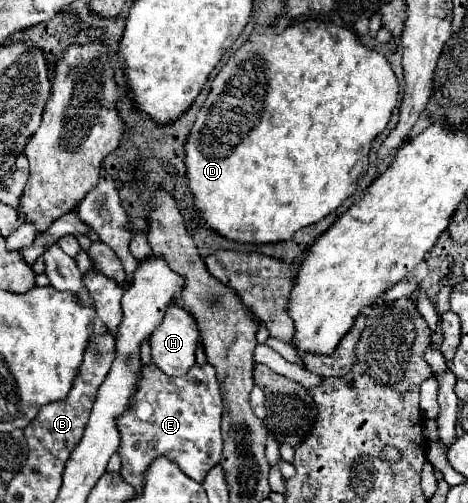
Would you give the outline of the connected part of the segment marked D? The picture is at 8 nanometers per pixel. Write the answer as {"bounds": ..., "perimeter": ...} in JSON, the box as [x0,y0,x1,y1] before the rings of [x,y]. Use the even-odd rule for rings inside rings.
{"bounds":[186,23,398,243],"perimeter":[[[290,23],[280,33],[276,27],[258,27],[250,39],[228,59],[224,69],[212,81],[212,89],[200,107],[196,123],[186,141],[186,175],[188,187],[194,195],[194,207],[202,213],[204,225],[236,243],[278,243],[288,241],[298,229],[308,227],[332,213],[344,199],[348,199],[358,185],[358,179],[368,171],[368,155],[372,141],[386,129],[392,109],[396,107],[398,97],[398,79],[390,69],[382,53],[364,47],[352,29],[338,27],[334,23]]]}

